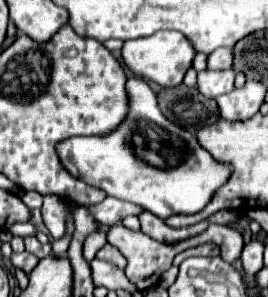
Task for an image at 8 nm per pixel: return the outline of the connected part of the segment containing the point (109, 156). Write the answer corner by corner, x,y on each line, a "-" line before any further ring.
133,76
127,80
125,88
127,88
127,106
129,108
127,108
125,118
113,132
109,132
105,136
73,136
73,138
61,140
57,144
55,150
57,150
57,156
63,164
63,168
71,176
103,190
107,196
143,206
145,210
153,212
159,218
167,218
173,214
199,212
211,200
213,192
221,184
225,184
225,178
229,178
231,168
227,164
217,164
209,156
209,152
205,152
197,144
197,138
193,134
189,134
181,126
177,126
177,124
165,120
165,116
161,116
161,110
157,108
155,92
147,86
145,80

